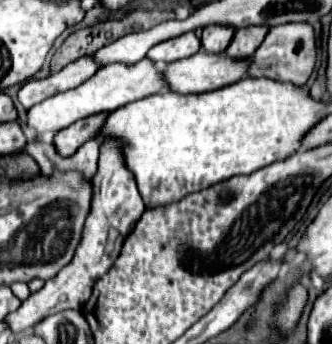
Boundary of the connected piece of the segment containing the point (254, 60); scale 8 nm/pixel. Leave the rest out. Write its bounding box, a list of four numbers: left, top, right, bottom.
[247,23,315,85]

